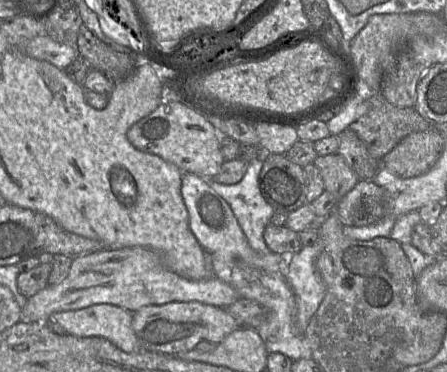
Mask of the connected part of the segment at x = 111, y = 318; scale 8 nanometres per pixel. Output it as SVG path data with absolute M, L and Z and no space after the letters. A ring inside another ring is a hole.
M95 304L51 315L67 334L103 337L125 352L139 352L141 345L132 327L132 313L113 304Z

